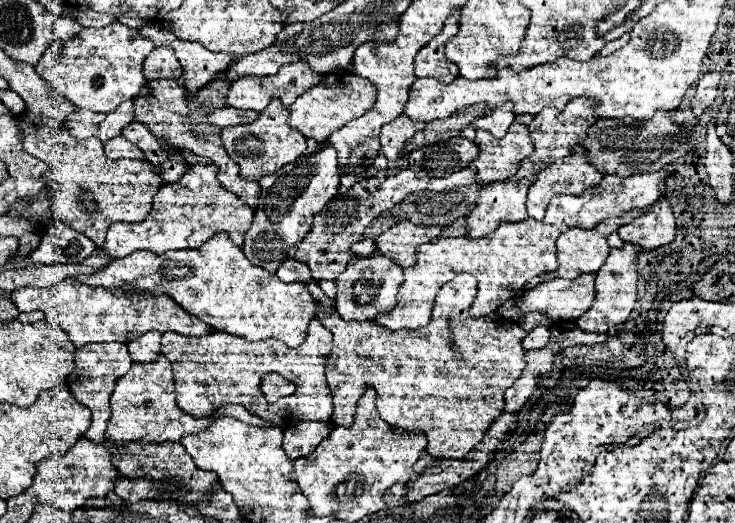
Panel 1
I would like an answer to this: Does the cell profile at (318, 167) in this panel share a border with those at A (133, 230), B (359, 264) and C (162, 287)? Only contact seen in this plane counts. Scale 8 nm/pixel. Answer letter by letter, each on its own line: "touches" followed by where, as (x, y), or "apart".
A: touches (249, 229)
B: apart
C: touches (256, 264)

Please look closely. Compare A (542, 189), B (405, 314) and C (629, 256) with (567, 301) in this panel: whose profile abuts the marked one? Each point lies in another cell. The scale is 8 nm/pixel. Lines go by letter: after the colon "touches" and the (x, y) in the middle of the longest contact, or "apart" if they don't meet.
A: apart
B: touches (507, 299)
C: touches (592, 300)

